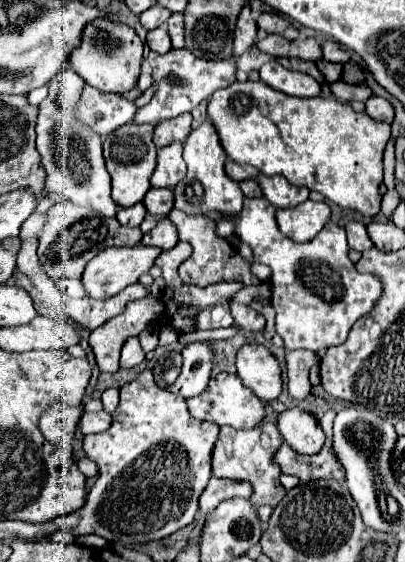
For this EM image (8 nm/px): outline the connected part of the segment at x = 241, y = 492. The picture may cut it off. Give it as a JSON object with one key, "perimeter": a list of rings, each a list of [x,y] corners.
{"perimeter":[[[211,478],[207,488],[203,490],[201,498],[199,498],[199,512],[203,516],[209,516],[217,504],[221,504],[223,500],[231,500],[231,498],[249,498],[251,496],[251,488],[245,482],[231,482],[231,480],[217,480]]]}

